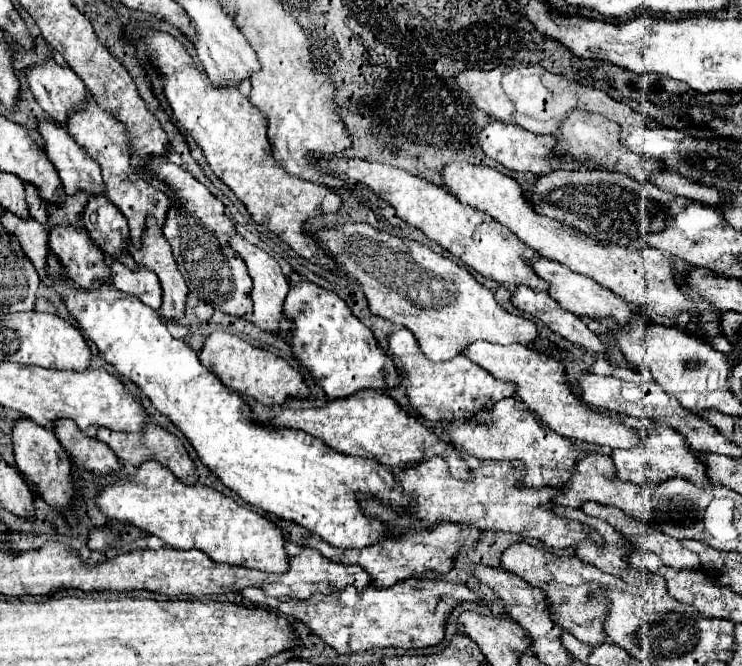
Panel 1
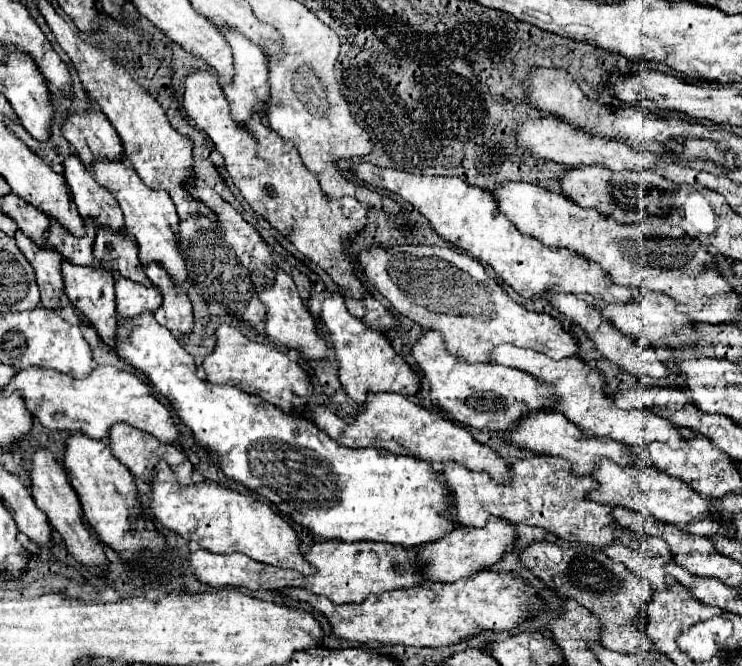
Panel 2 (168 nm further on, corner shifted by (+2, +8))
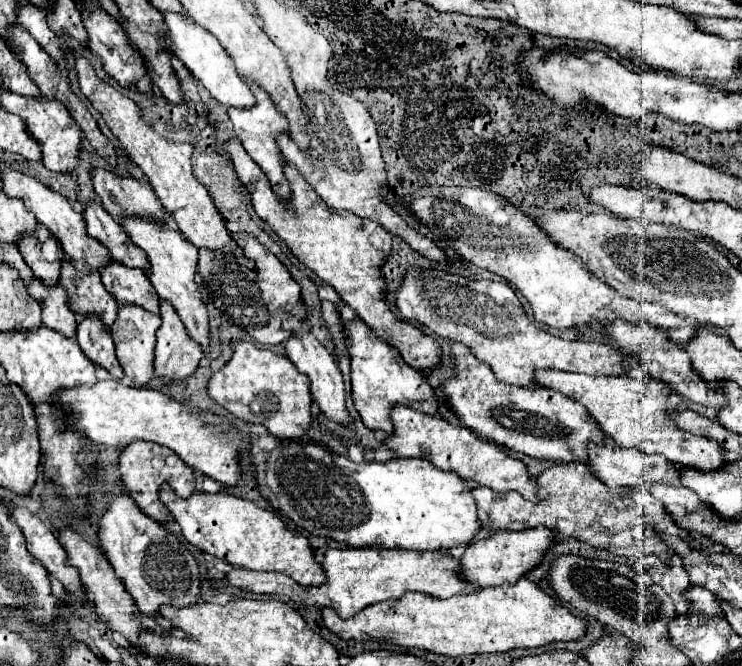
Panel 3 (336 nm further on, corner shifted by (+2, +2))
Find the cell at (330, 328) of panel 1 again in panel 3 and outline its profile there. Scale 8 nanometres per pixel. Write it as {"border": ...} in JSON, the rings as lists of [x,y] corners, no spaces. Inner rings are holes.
{"border":[[[361,319],[349,321],[345,325],[347,333],[347,349],[351,357],[351,385],[353,385],[353,403],[359,411],[365,427],[369,429],[381,429],[385,433],[391,433],[391,407],[395,403],[407,405],[411,409],[417,409],[421,413],[437,413],[437,401],[431,385],[425,381],[421,371],[415,371],[409,367],[399,351],[385,341],[381,341],[375,331],[371,331]]]}

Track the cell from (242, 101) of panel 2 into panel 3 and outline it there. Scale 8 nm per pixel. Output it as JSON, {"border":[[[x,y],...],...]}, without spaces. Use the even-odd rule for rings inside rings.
{"border":[[[249,83],[251,87],[251,93],[255,95],[255,107],[247,107],[247,109],[237,109],[237,107],[229,107],[227,109],[227,115],[229,115],[229,121],[233,123],[233,131],[235,135],[239,137],[239,141],[243,143],[245,151],[249,153],[249,157],[261,167],[261,171],[267,175],[273,191],[283,199],[287,201],[287,197],[291,195],[291,189],[289,189],[289,183],[283,175],[283,157],[281,157],[281,151],[277,147],[277,141],[275,141],[275,135],[281,133],[281,131],[287,131],[287,119],[275,109],[273,105],[273,99],[261,91],[261,87],[257,83]]]}

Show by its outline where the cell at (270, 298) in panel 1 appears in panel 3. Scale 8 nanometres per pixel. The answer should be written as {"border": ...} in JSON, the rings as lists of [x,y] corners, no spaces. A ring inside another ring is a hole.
{"border":[[[285,315],[283,317],[283,329],[289,335],[289,339],[283,343],[283,349],[285,349],[285,355],[291,359],[291,363],[299,369],[299,373],[307,375],[309,381],[311,381],[311,393],[315,397],[315,401],[319,403],[319,409],[333,421],[341,423],[341,425],[351,425],[351,417],[345,409],[345,389],[343,389],[343,377],[341,377],[341,371],[337,367],[337,361],[333,359],[333,355],[315,339],[315,335],[311,333],[309,325],[305,321],[301,321],[299,317],[295,315]]]}

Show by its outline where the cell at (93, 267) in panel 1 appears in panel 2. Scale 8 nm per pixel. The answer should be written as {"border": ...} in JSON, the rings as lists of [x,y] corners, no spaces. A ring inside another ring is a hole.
{"border":[[[63,261],[63,279],[65,279],[65,291],[75,309],[85,317],[85,321],[97,331],[99,339],[115,349],[115,329],[117,329],[117,317],[115,317],[115,279],[107,269],[103,269],[99,263],[91,267],[77,267],[67,261]]]}

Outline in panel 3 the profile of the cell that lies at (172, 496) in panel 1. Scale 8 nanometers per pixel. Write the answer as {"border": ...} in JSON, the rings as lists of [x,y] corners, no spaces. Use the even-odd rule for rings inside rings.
{"border":[[[161,485],[161,501],[181,525],[183,537],[197,549],[215,555],[235,567],[255,571],[283,571],[301,585],[323,585],[325,571],[313,559],[309,541],[283,525],[279,517],[261,509],[249,499],[221,493],[193,493],[189,499],[179,497],[169,485]]]}

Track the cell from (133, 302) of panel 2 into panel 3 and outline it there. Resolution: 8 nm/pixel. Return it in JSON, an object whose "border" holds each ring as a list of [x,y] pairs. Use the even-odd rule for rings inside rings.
{"border":[[[131,303],[119,305],[119,313],[115,323],[111,325],[111,335],[117,349],[117,359],[123,367],[125,377],[133,381],[135,387],[145,387],[153,377],[153,349],[155,349],[155,331],[159,329],[161,317],[151,315],[151,311],[143,311],[143,307],[135,307]]]}

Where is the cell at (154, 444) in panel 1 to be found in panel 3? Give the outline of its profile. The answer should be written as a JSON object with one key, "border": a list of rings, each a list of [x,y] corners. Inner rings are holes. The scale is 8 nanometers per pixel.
{"border":[[[133,441],[133,443],[125,445],[119,455],[119,471],[121,471],[123,485],[127,487],[129,495],[133,495],[133,499],[141,507],[141,511],[159,523],[167,523],[173,519],[169,515],[167,507],[159,501],[159,485],[161,483],[169,483],[173,487],[173,491],[181,497],[189,497],[195,491],[193,469],[187,467],[171,449],[155,445],[151,441]]]}

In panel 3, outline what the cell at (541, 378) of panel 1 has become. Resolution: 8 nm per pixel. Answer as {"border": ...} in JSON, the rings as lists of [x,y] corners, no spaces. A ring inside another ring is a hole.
{"border":[[[539,369],[535,371],[535,381],[543,387],[557,389],[563,395],[585,405],[589,415],[599,423],[601,431],[611,437],[619,447],[635,447],[643,453],[659,453],[673,463],[695,467],[701,471],[711,471],[725,463],[725,459],[721,457],[721,447],[715,441],[685,433],[667,417],[665,411],[673,409],[673,401],[669,399],[671,389],[651,377],[631,379]]]}

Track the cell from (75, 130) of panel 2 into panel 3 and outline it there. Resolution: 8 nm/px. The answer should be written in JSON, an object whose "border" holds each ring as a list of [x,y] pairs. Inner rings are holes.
{"border":[[[93,167],[91,177],[95,193],[99,195],[103,207],[107,207],[109,215],[115,219],[121,219],[123,215],[163,219],[163,205],[147,181],[117,175],[103,167]]]}

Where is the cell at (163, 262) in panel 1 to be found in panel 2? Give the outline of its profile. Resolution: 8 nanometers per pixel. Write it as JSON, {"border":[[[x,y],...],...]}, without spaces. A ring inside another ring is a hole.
{"border":[[[143,265],[143,269],[163,295],[163,305],[157,309],[155,321],[175,335],[189,335],[193,331],[193,311],[187,293],[175,289],[175,283],[167,279],[167,271],[163,267]]]}

